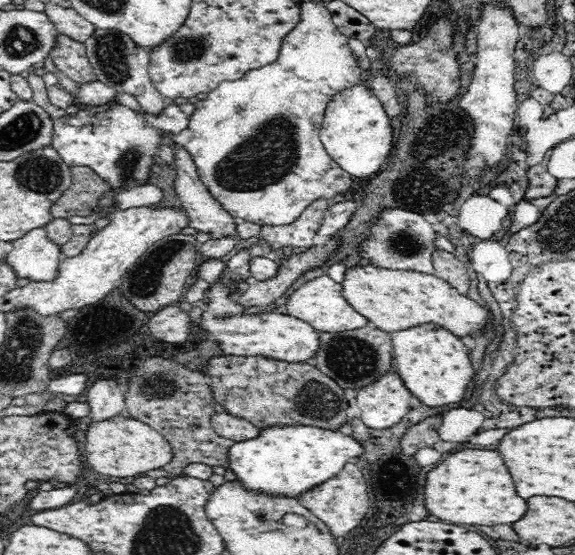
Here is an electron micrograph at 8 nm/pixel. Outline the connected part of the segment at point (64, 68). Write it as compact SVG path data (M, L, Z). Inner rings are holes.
M58 33L48 57L51 57L56 69L77 84L92 84L98 79L86 53L85 44L68 34Z

